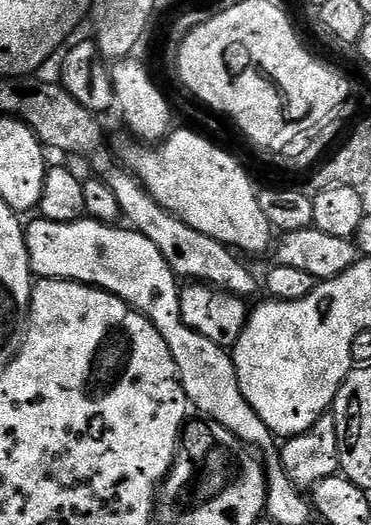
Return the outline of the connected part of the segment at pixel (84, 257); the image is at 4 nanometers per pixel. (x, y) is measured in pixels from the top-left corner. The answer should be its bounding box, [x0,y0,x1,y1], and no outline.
[25,217,275,452]

